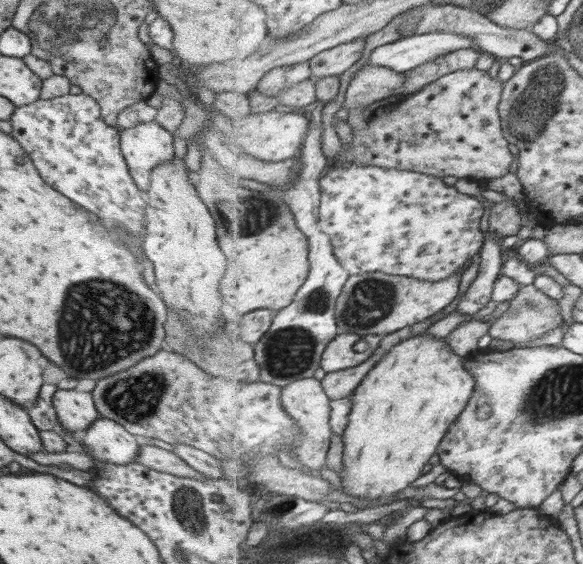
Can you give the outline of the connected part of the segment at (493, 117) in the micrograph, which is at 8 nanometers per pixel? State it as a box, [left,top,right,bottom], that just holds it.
[337,68,515,182]

